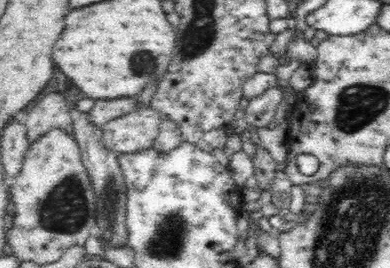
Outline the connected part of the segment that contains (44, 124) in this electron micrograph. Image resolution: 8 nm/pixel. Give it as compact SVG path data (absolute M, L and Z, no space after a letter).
M50 93L34 105L34 108L27 113L25 124L30 144L36 143L40 137L56 129L73 132L73 122L67 102L62 95Z

